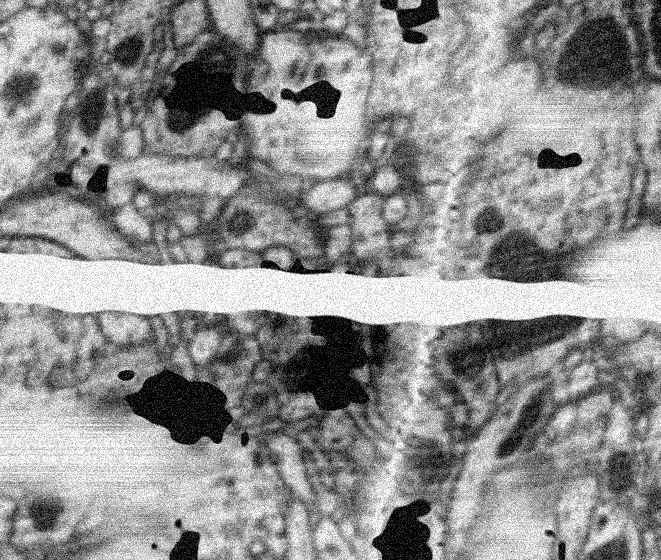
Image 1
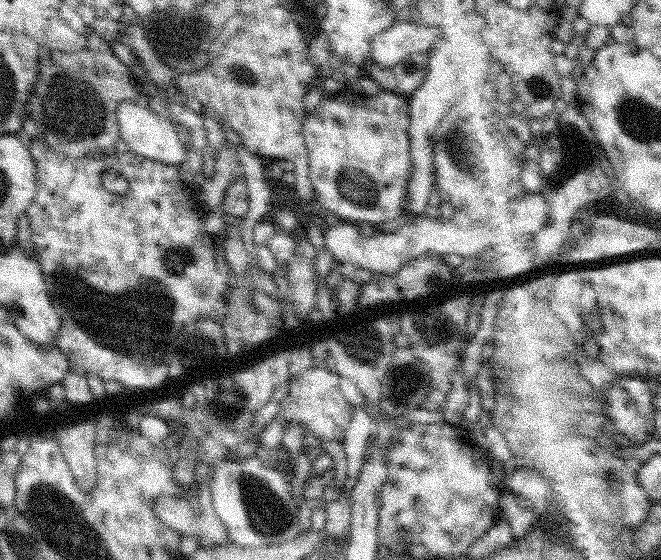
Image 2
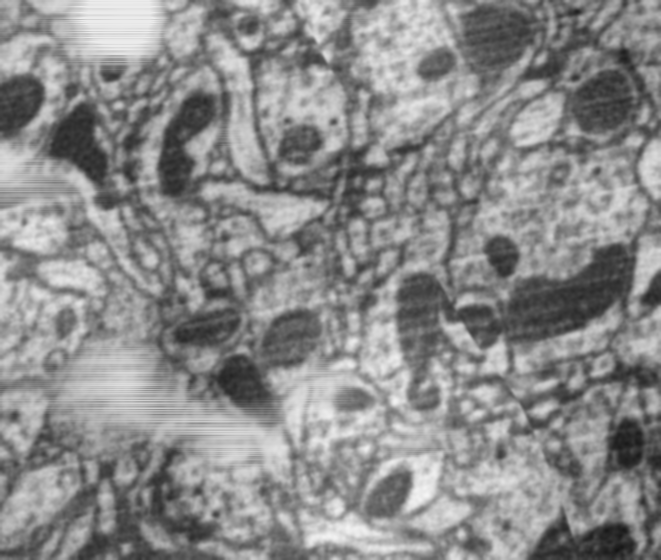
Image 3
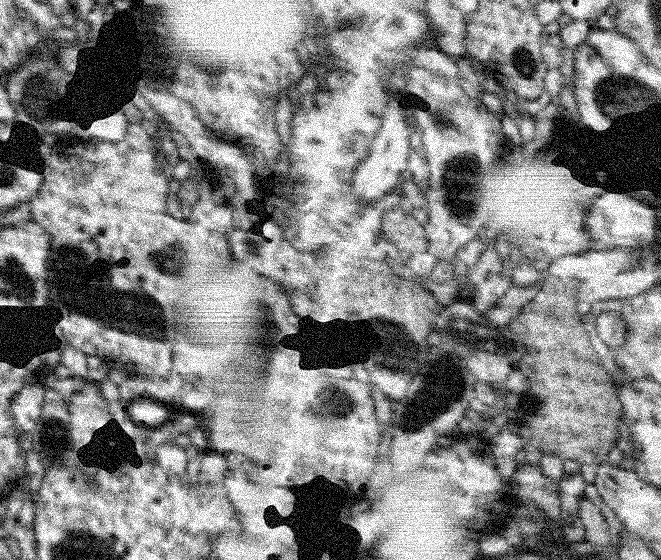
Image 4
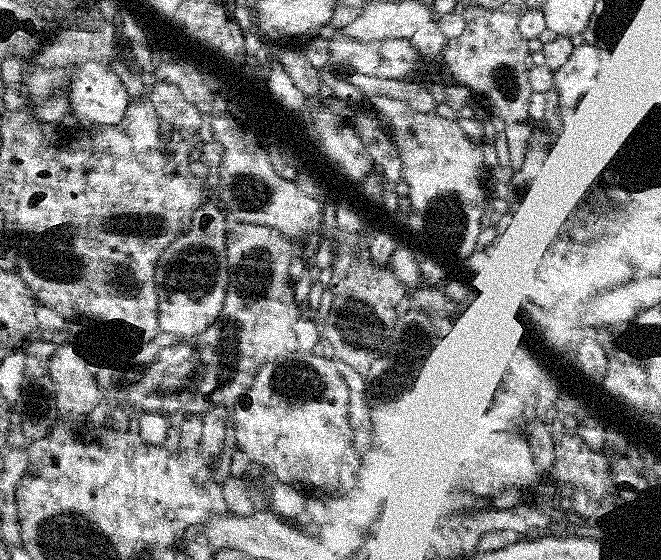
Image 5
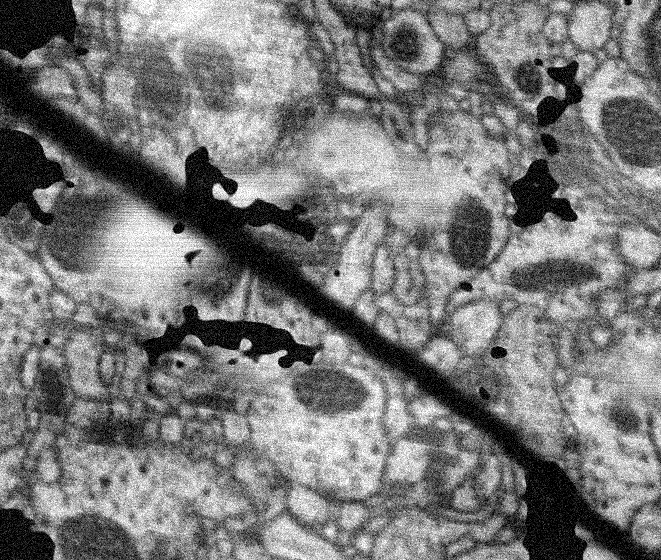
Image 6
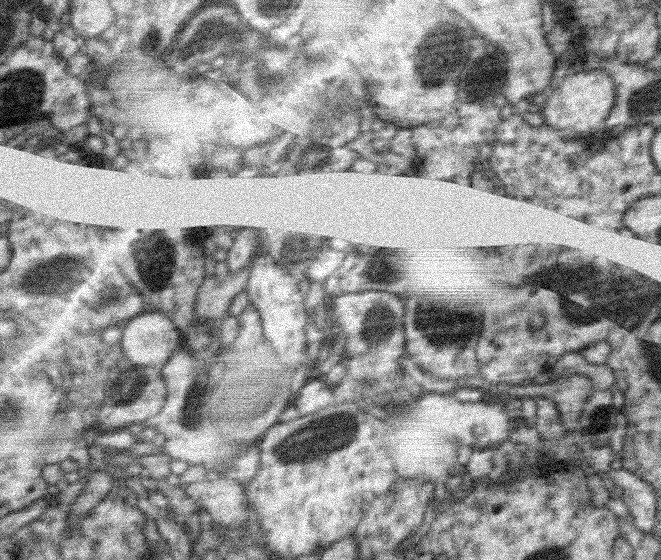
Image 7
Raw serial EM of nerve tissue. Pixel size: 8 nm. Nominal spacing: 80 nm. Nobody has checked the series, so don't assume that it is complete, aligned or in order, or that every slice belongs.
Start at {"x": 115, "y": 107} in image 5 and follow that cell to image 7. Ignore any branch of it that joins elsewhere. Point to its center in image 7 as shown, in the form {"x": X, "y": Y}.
{"x": 583, "y": 102}

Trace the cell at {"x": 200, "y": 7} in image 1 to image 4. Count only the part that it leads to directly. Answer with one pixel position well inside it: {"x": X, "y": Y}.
{"x": 452, "y": 23}

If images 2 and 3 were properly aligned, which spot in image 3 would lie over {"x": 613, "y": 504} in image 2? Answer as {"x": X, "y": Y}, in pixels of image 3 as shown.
{"x": 33, "y": 512}

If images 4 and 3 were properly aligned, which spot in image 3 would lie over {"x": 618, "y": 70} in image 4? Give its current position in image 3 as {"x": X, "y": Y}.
{"x": 20, "y": 72}

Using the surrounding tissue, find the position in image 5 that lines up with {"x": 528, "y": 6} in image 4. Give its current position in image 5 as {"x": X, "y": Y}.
{"x": 514, "y": 24}

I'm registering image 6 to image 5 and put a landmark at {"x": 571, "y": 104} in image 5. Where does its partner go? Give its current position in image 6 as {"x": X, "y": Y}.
{"x": 596, "y": 110}

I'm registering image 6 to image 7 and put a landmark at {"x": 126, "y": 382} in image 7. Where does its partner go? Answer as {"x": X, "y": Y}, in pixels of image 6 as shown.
{"x": 491, "y": 379}

